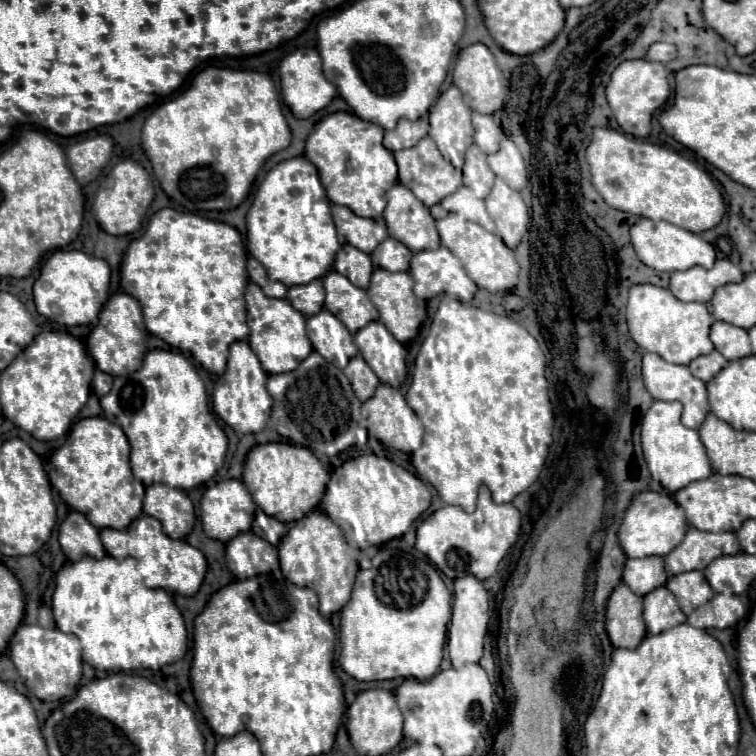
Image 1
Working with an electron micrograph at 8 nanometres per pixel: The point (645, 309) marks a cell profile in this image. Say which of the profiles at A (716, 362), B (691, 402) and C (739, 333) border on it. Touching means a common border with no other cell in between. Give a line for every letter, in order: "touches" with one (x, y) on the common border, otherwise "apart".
A: touches (700, 355)
B: touches (669, 361)
C: touches (709, 336)

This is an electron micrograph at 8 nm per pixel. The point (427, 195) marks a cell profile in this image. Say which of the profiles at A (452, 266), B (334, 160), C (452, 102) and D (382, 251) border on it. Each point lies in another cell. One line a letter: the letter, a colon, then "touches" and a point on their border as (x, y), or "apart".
A: apart
B: touches (396, 166)
C: touches (441, 153)
D: apart

